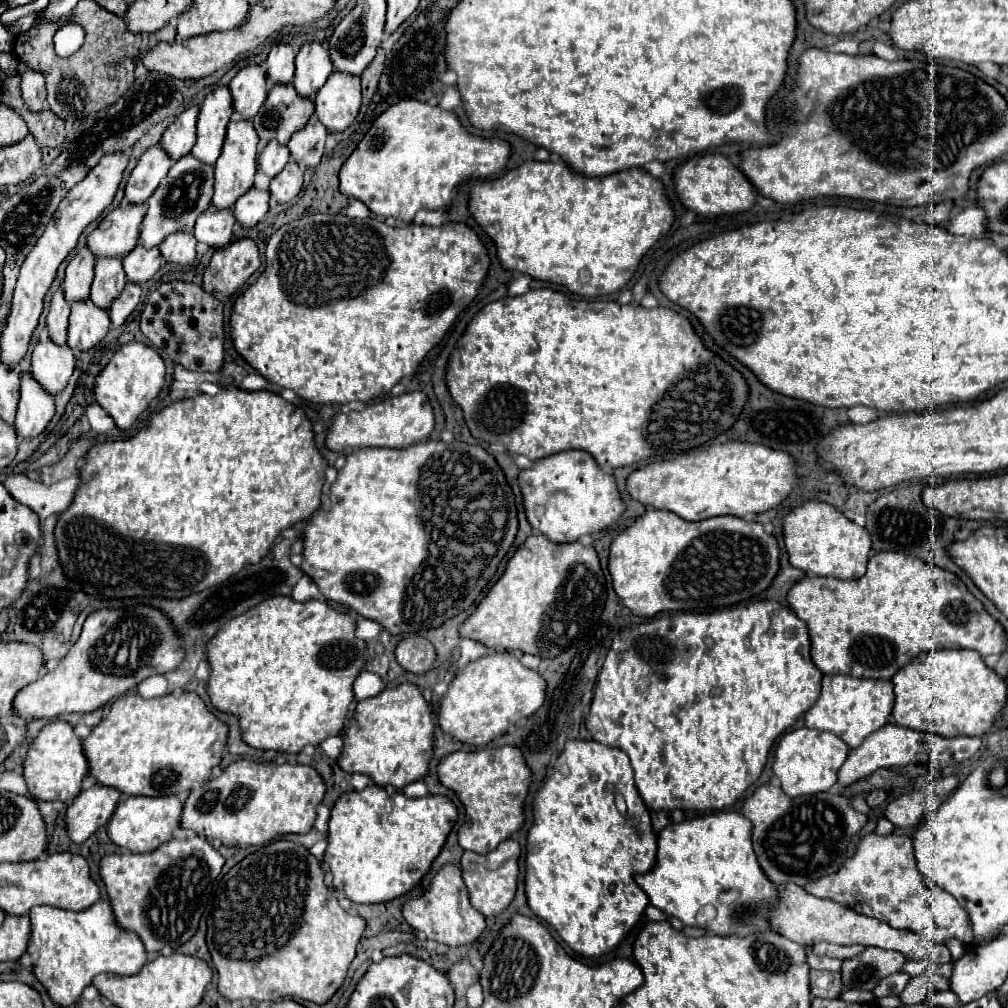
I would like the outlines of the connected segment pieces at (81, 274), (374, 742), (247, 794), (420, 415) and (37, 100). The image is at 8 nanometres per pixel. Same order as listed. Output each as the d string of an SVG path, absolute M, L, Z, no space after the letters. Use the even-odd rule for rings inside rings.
M88 246L80 248L78 254L68 262L66 278L62 284L68 302L86 300L90 296L90 284L94 280L94 262L96 256L92 256Z
M414 684L386 688L378 696L360 700L352 714L352 724L342 730L344 746L338 766L350 774L366 774L376 786L404 788L426 776L432 758L432 708Z
M238 760L232 762L218 778L210 778L200 788L194 788L182 808L180 826L186 830L194 830L196 834L204 836L206 840L220 840L224 846L256 846L268 844L274 836L282 834L308 834L314 820L316 820L316 806L322 802L326 792L324 780L312 766L302 764L262 764L252 760Z
M406 392L400 396L390 396L378 404L368 404L360 412L338 412L326 434L326 448L332 452L342 452L344 448L406 448L420 440L426 440L434 430L434 414L424 392Z
M18 64L16 72L22 78L22 98L28 104L32 112L40 112L48 108L46 102L46 86L44 86L44 76L32 68L26 68L24 64Z

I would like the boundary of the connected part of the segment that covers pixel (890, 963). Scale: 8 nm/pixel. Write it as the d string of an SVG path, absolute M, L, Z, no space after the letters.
M866 948L862 954L844 960L840 976L844 978L844 988L874 990L874 986L888 974L900 972L906 958L900 952Z

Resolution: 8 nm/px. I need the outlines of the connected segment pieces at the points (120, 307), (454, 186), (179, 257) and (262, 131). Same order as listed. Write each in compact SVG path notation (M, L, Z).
M126 280L124 292L120 292L120 296L116 296L116 300L112 302L112 308L110 308L112 326L120 328L126 322L126 318L132 314L132 310L138 306L138 302L140 302L140 286L128 284L128 280Z
M400 100L392 104L386 112L382 112L370 132L362 138L356 150L340 168L340 192L344 196L352 196L368 206L368 210L376 216L400 218L402 222L412 222L418 210L436 210L444 208L452 202L458 192L458 184L466 182L474 176L490 176L498 174L510 156L510 146L504 140L484 140L466 132L456 114L442 110L440 106L428 106L418 100Z
M176 232L160 244L160 252L166 262L188 266L196 258L196 238L190 232Z
M292 84L274 86L254 118L254 126L258 136L264 142L278 140L280 144L288 144L290 136L304 128L314 112L314 100L304 100L292 88Z

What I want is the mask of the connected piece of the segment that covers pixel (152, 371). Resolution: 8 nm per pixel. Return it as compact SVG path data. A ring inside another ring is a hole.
M142 342L124 344L108 360L106 368L96 376L94 398L112 416L114 424L120 430L128 430L136 422L136 418L146 410L146 406L160 394L164 386L164 374L166 374L166 366L158 350Z

